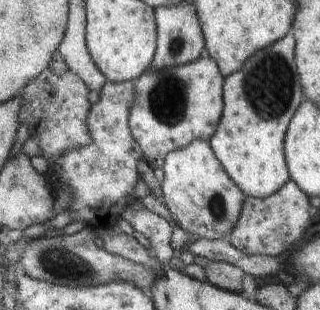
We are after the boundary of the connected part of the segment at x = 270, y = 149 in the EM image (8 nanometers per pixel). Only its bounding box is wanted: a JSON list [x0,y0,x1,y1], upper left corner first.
[209,32,304,199]

